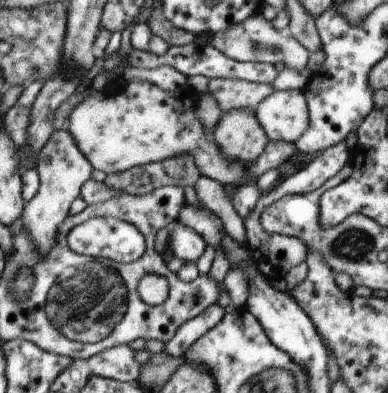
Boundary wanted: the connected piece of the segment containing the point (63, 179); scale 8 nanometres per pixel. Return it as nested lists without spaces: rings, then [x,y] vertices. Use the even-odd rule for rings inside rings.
[[[67,129],[53,130],[44,146],[37,154],[35,170],[40,175],[40,188],[32,200],[25,203],[20,222],[24,230],[28,230],[30,238],[37,243],[41,254],[46,254],[54,246],[56,228],[68,215],[72,200],[80,196],[81,186],[90,179],[92,164],[74,142]]]

